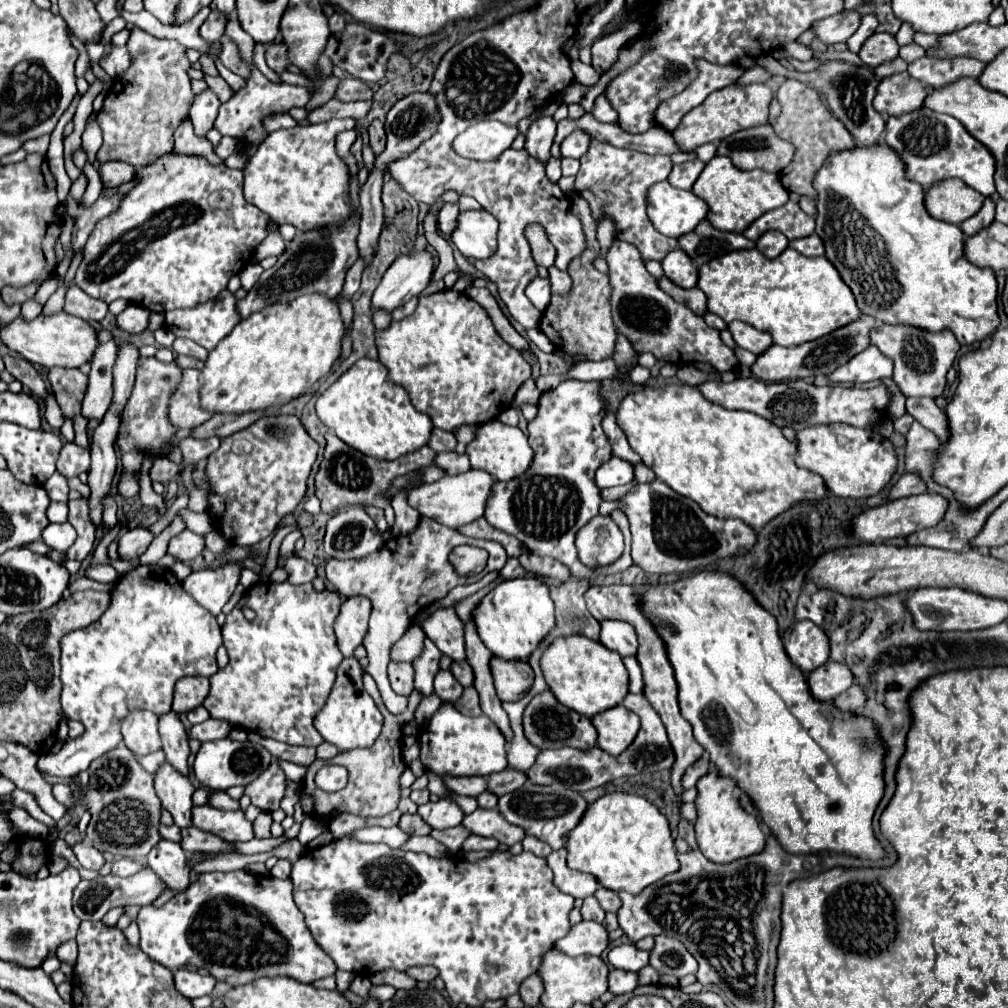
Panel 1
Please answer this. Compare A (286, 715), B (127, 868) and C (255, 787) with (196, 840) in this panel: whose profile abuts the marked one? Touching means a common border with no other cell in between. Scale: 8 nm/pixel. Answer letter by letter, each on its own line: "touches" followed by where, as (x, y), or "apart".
A: apart
B: apart
C: apart

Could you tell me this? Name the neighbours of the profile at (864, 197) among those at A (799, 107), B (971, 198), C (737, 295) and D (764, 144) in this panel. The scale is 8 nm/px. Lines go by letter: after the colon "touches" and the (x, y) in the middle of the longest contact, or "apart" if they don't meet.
A: touches (821, 167)
B: touches (934, 217)
C: touches (844, 282)
D: apart

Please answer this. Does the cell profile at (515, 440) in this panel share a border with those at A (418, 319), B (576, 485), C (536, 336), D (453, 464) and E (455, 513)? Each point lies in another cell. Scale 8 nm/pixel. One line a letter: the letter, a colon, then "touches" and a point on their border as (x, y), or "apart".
A: touches (487, 421)
B: touches (529, 464)
C: apart
D: touches (469, 459)
E: touches (484, 471)

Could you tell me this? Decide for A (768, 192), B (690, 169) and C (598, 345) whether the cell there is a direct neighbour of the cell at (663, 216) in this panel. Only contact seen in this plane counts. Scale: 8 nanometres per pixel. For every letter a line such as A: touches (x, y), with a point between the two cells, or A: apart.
A: touches (703, 201)
B: touches (677, 187)
C: apart

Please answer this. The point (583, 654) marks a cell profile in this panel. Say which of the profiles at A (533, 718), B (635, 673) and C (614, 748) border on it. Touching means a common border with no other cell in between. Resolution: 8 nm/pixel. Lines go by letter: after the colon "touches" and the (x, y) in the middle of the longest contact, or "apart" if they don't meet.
A: touches (566, 705)
B: touches (627, 673)
C: touches (606, 709)

